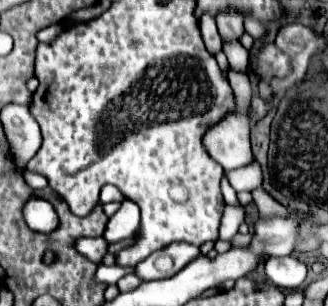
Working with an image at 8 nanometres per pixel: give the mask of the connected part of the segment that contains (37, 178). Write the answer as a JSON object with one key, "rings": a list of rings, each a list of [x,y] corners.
{"rings":[[[26,170],[24,172],[24,178],[26,178],[26,182],[28,182],[30,188],[46,188],[48,186],[48,180],[42,174],[36,174],[36,172]]]}

